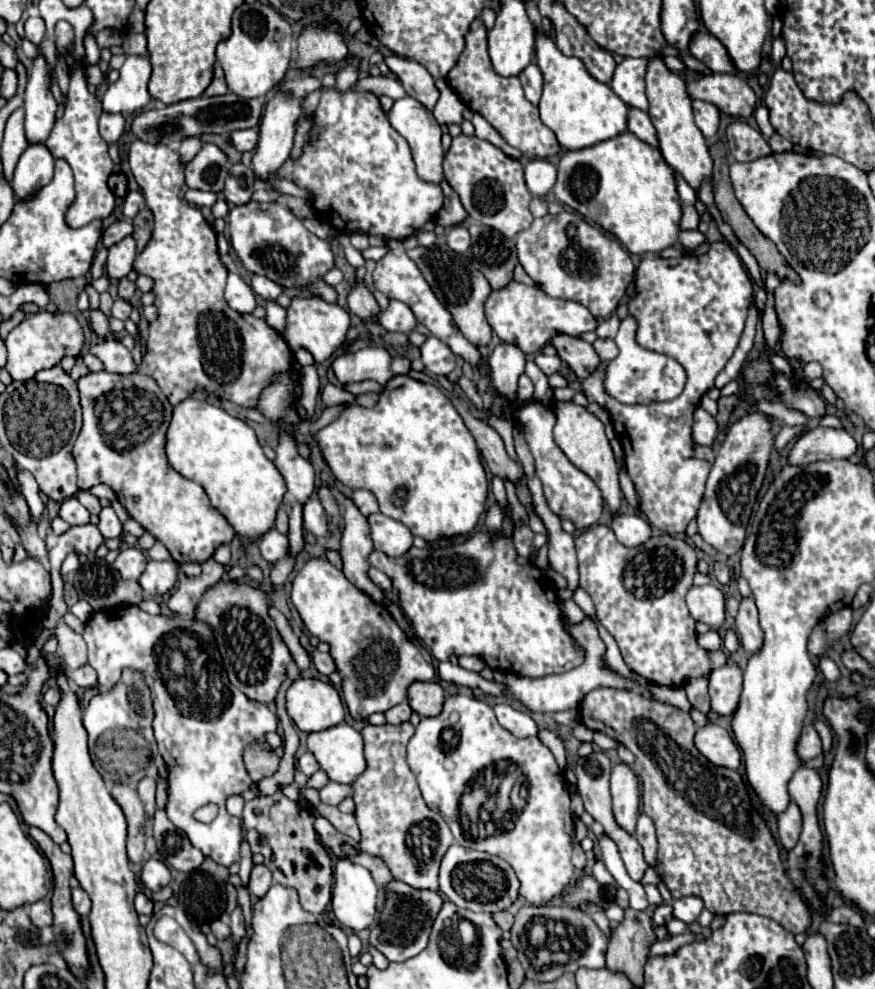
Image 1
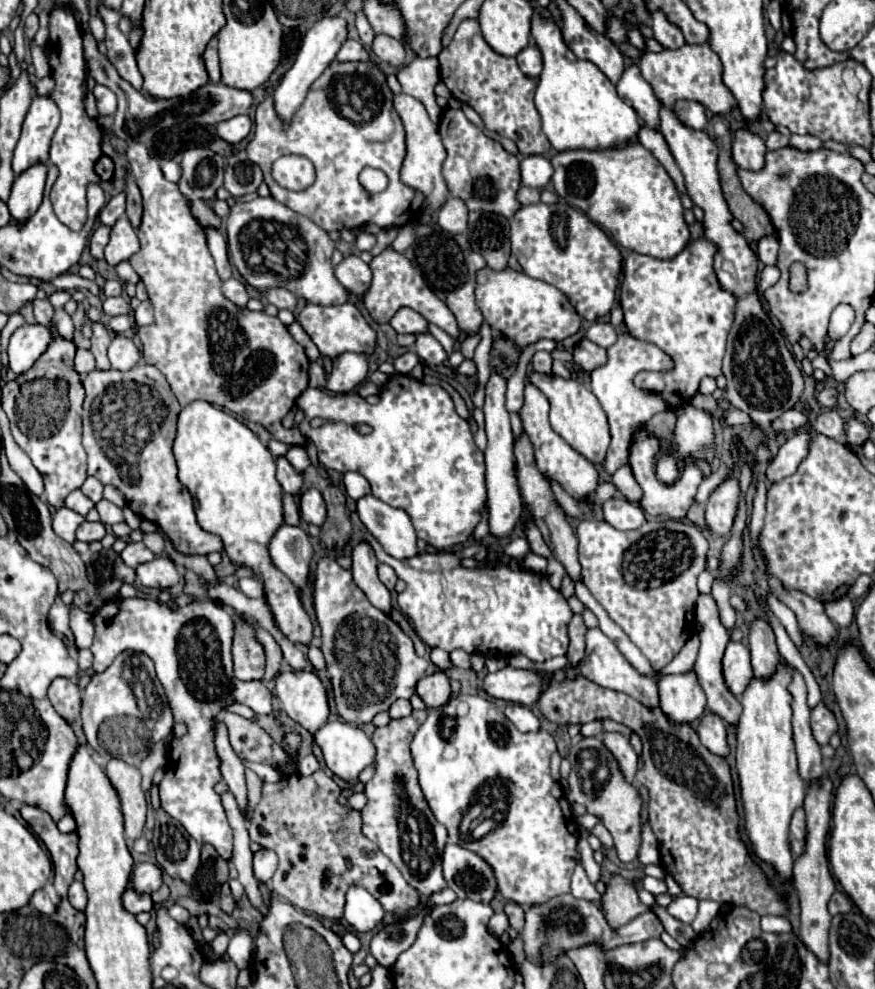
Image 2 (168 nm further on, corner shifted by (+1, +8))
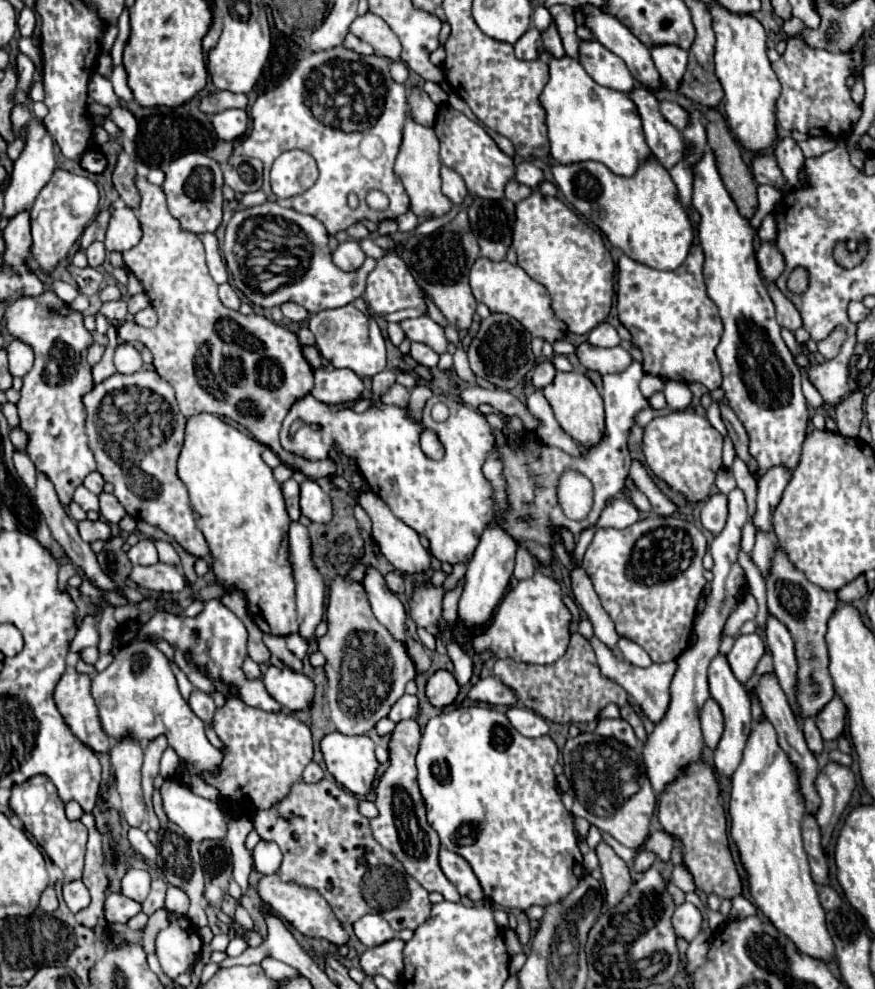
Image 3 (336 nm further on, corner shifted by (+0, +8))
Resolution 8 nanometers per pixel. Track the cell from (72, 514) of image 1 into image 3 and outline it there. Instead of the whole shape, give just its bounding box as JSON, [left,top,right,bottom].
[74,485,98,511]

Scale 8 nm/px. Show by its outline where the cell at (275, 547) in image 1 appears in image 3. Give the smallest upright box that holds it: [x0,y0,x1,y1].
[288,521,326,639]

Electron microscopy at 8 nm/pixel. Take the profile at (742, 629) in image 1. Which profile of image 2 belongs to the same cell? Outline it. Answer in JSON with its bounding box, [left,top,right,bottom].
[749,619,781,679]

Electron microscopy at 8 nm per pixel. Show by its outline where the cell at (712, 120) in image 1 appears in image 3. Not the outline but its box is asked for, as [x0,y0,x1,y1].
[660,101,690,131]

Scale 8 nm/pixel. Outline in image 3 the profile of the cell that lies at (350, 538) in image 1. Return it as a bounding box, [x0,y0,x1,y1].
[362,567,406,641]

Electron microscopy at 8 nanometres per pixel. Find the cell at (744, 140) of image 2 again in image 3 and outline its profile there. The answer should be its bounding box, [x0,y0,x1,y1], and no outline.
[752,153,784,187]

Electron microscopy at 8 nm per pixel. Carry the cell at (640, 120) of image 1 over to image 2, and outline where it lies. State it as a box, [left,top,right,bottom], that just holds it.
[639,127,685,193]

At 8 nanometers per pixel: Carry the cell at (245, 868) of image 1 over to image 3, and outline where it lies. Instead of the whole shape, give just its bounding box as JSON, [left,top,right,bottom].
[190,691,216,727]

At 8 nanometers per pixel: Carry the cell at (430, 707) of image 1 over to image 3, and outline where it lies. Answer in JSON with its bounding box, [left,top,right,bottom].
[426,671,460,709]

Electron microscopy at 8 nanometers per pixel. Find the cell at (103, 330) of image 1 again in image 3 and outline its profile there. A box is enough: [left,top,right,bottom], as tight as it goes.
[92,347,116,383]

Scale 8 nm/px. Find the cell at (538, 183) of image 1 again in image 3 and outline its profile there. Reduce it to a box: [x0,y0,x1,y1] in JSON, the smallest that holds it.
[514,161,544,187]

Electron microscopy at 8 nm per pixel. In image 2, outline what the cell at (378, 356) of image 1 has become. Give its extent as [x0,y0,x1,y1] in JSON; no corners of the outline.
[325,353,367,393]

